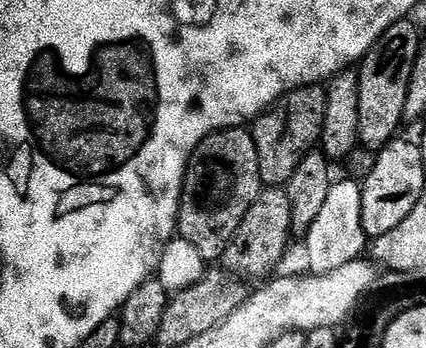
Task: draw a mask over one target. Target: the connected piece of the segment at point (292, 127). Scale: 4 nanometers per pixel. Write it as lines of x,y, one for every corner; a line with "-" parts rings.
324,86
299,87
278,99
264,115
257,116
251,130
259,153
262,184
288,184
296,167
322,142
328,101

